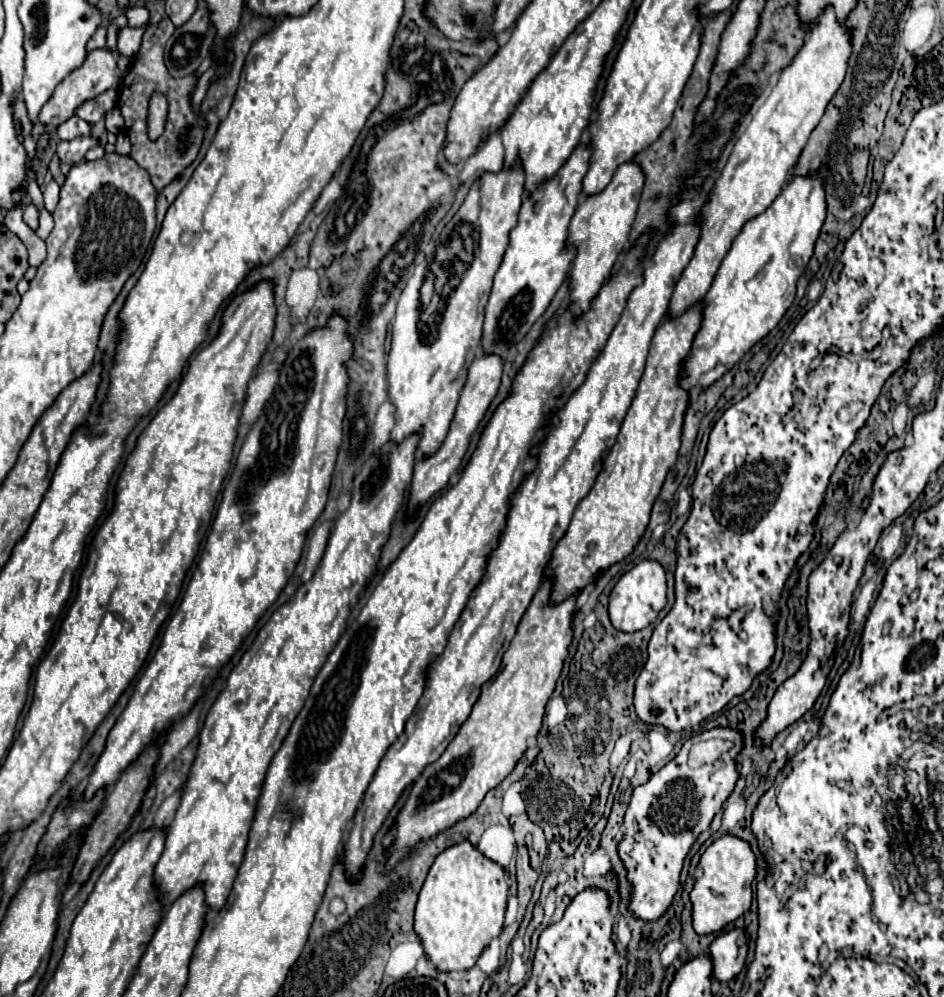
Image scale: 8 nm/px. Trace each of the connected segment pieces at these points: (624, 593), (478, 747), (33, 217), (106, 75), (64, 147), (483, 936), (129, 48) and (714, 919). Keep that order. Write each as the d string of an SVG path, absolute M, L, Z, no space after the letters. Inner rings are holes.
M642 560L628 570L610 592L610 620L614 628L622 632L636 632L646 628L658 618L658 612L666 606L666 572L656 560Z
M546 576L502 658L496 678L484 684L472 714L460 728L460 734L448 744L448 750L444 750L444 754L414 782L404 808L396 816L394 854L386 862L386 870L404 858L404 854L422 838L432 838L440 830L470 816L484 796L514 770L528 748L528 738L538 736L546 702L556 688L556 680L562 674L564 660L568 658L574 640L576 594L558 604L554 604L550 596L552 576Z
M28 204L26 210L24 210L24 222L26 222L32 230L38 228L38 216L40 216L40 210L38 210L34 204Z
M102 48L102 50L92 50L92 52L88 54L88 58L84 60L84 64L82 64L80 68L76 68L68 78L64 78L64 82L60 82L60 86L56 86L52 98L44 104L44 108L42 108L40 116L38 116L38 122L44 126L44 132L42 132L42 134L38 136L38 140L36 140L38 152L42 152L42 150L48 148L48 142L50 142L52 132L54 132L60 124L64 124L68 118L72 118L72 116L76 114L76 110L78 110L86 100L96 98L98 94L102 94L102 92L108 90L108 88L118 88L120 82L122 82L122 72L120 72L118 66L116 66L114 54L112 54L110 50L104 50L104 48Z
M88 136L88 138L74 138L74 140L68 140L68 142L60 142L58 144L58 158L64 162L64 164L80 164L84 160L84 154L86 150L90 150L92 146L96 146L98 142Z
M468 840L446 848L442 854L438 854L436 862L432 864L432 870L428 872L428 878L420 890L418 904L416 904L416 922L414 930L420 936L426 956L440 972L452 972L452 970L470 970L476 960L480 958L482 950L500 936L504 928L504 910L508 904L508 882L506 872L500 864L486 858L474 844Z
M146 24L138 28L132 28L132 26L118 28L118 52L124 56L134 56L136 50L140 50L144 32L146 32Z
M726 834L714 840L700 858L702 878L696 880L690 892L692 900L692 922L698 934L710 934L722 930L728 922L734 922L752 904L752 886L756 880L756 854L750 844L738 836Z

